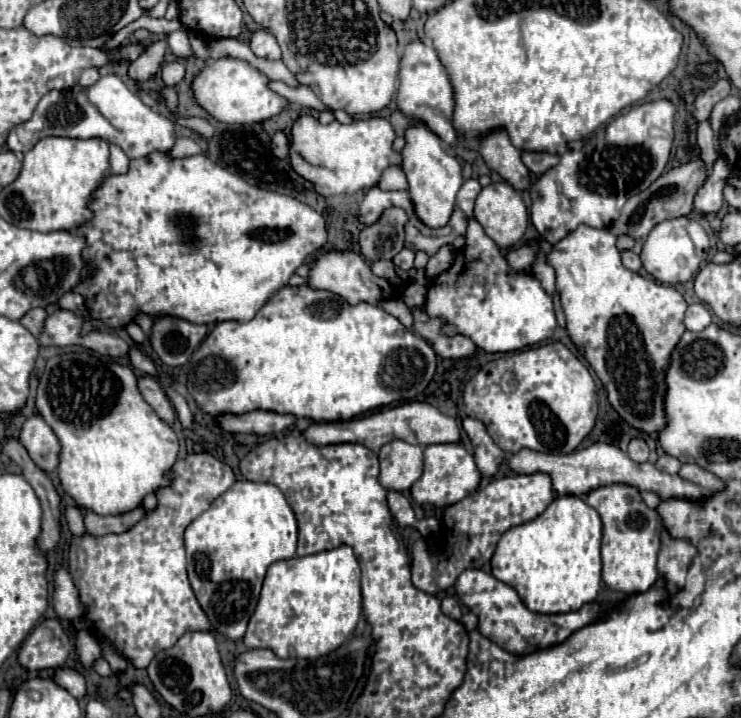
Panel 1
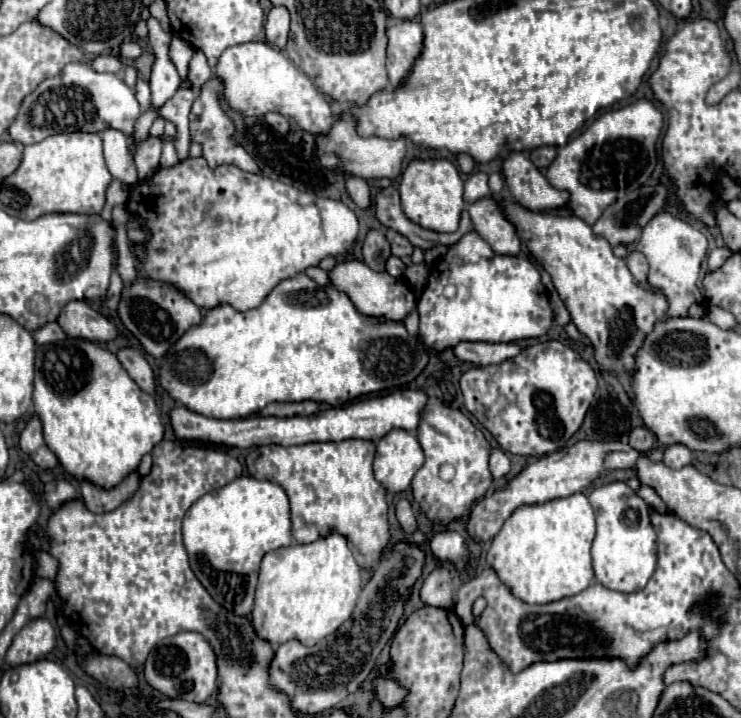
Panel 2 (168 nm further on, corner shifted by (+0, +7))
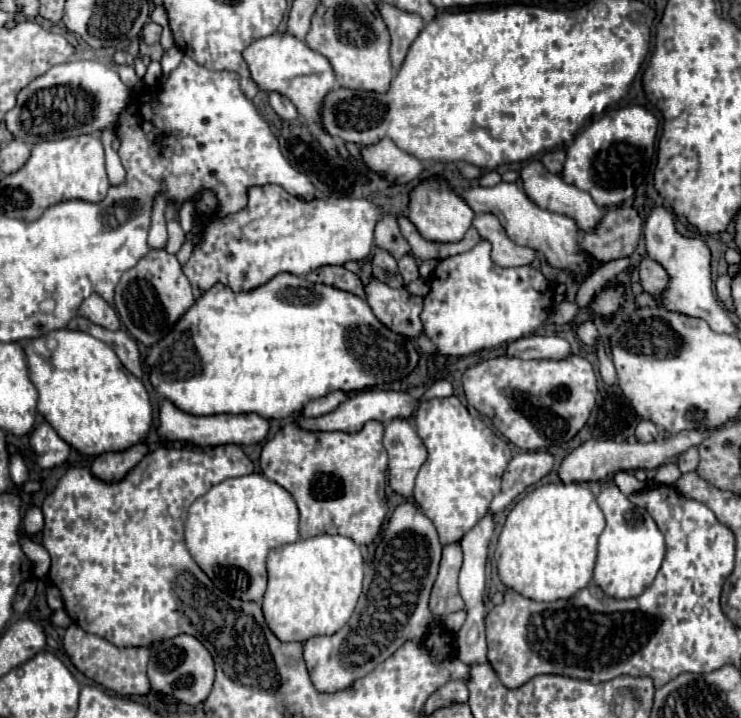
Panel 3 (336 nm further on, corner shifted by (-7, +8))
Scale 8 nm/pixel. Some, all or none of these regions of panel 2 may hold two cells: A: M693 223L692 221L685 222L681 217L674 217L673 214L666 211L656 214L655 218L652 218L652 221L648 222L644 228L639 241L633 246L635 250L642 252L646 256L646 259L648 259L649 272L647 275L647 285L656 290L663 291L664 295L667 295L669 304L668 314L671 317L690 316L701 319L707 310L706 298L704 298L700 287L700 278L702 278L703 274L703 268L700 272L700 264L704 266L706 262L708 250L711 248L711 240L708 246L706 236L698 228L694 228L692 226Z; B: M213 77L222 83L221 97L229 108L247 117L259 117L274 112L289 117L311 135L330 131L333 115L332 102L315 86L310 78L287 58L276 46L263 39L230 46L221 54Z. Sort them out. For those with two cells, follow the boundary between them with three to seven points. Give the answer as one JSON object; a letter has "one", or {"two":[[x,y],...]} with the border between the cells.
{"A":"one","B":"one"}

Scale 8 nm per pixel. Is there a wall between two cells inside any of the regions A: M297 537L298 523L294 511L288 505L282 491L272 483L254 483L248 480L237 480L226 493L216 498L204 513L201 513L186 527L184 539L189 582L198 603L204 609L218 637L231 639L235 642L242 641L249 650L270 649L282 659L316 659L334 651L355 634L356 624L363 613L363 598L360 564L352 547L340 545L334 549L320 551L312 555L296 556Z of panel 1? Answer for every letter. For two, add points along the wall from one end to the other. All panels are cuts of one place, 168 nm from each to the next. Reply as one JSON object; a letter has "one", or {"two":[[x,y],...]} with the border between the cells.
{"A":{"two":[[295,556],[276,560],[266,570],[255,608],[249,617],[242,640]]}}

